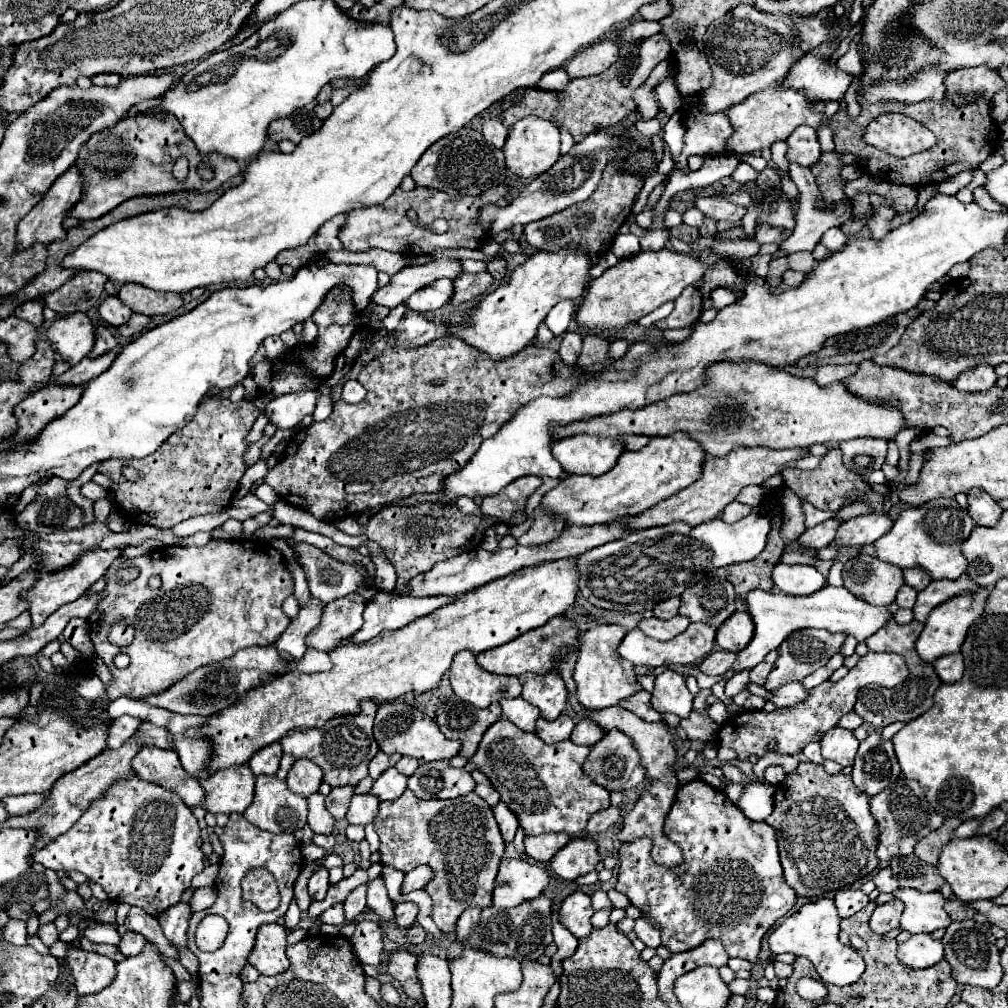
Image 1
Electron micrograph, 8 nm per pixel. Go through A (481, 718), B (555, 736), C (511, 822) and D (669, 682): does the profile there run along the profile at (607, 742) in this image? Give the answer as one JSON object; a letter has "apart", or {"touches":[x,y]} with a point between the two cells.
{"A":"apart","B":"apart","C":"apart","D":"apart"}

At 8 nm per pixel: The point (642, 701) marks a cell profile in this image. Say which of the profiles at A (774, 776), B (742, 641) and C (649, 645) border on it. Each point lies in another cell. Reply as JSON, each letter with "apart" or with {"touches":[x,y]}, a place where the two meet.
{"A":"apart","B":"apart","C":"apart"}

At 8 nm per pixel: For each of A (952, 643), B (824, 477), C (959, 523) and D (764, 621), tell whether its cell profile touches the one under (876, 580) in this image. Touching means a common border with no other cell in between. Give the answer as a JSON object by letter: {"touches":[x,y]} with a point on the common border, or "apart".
{"A":"apart","B":"apart","C":{"touches":[887,562]},"D":{"touches":[863,599]}}

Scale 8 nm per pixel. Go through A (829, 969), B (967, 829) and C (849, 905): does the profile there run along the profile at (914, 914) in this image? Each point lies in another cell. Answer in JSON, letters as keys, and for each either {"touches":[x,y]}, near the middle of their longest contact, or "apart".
{"A":"apart","B":"apart","C":"apart"}

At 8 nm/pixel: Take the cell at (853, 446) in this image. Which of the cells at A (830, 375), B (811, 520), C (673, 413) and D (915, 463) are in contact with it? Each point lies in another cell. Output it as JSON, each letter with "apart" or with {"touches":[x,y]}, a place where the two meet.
{"A":"apart","B":"apart","C":{"touches":[864,437]},"D":"apart"}

